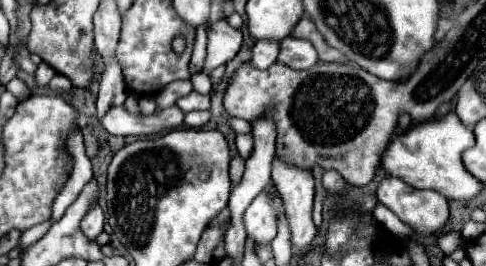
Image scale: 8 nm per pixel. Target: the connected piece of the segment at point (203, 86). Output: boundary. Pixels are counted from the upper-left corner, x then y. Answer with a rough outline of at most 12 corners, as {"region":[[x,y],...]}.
{"region":[[205,73],[191,77],[193,89],[197,93],[211,91],[211,79]]}

